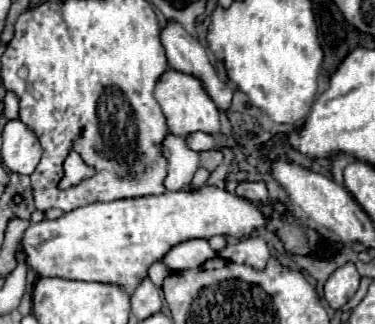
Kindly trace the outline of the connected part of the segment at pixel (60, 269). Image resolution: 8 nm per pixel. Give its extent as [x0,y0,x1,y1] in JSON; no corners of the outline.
[22,186,344,296]

